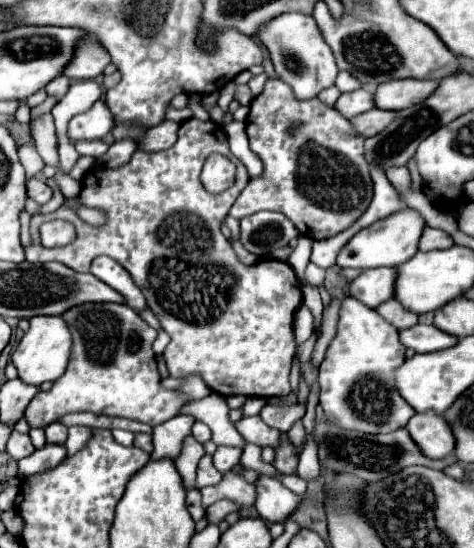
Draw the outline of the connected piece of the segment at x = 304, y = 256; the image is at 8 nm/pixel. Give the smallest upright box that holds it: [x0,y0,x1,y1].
[288,236,312,286]

